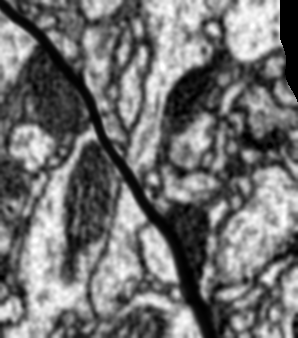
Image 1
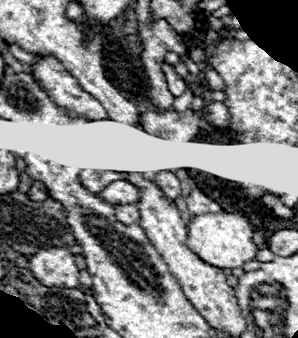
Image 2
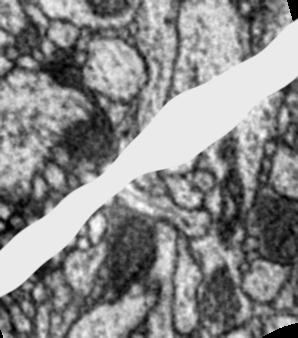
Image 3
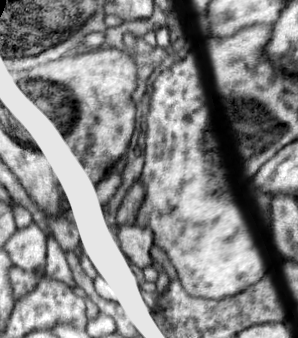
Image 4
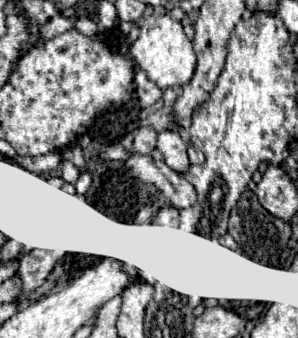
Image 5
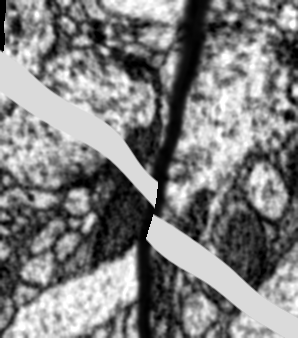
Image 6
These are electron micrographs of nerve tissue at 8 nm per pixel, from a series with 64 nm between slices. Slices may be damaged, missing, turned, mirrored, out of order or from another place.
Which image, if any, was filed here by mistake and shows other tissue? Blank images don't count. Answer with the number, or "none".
4

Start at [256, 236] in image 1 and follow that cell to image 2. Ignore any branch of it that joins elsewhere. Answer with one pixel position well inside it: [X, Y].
[264, 96]

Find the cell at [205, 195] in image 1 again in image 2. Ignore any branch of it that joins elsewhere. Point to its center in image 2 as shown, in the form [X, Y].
[177, 129]

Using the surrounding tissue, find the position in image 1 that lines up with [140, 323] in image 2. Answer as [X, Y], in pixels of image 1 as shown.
[44, 241]

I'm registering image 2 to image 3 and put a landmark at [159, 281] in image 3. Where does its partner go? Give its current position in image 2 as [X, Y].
[87, 69]

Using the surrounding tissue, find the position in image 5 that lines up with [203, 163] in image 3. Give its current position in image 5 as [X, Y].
[199, 133]

